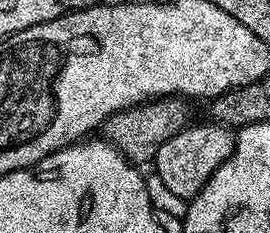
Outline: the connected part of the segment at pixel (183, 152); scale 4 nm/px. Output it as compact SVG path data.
M206 120L202 126L190 124L180 130L163 148L159 148L155 159L155 172L165 185L164 193L174 194L177 198L192 200L207 184L207 180L233 152L235 134L230 127Z

